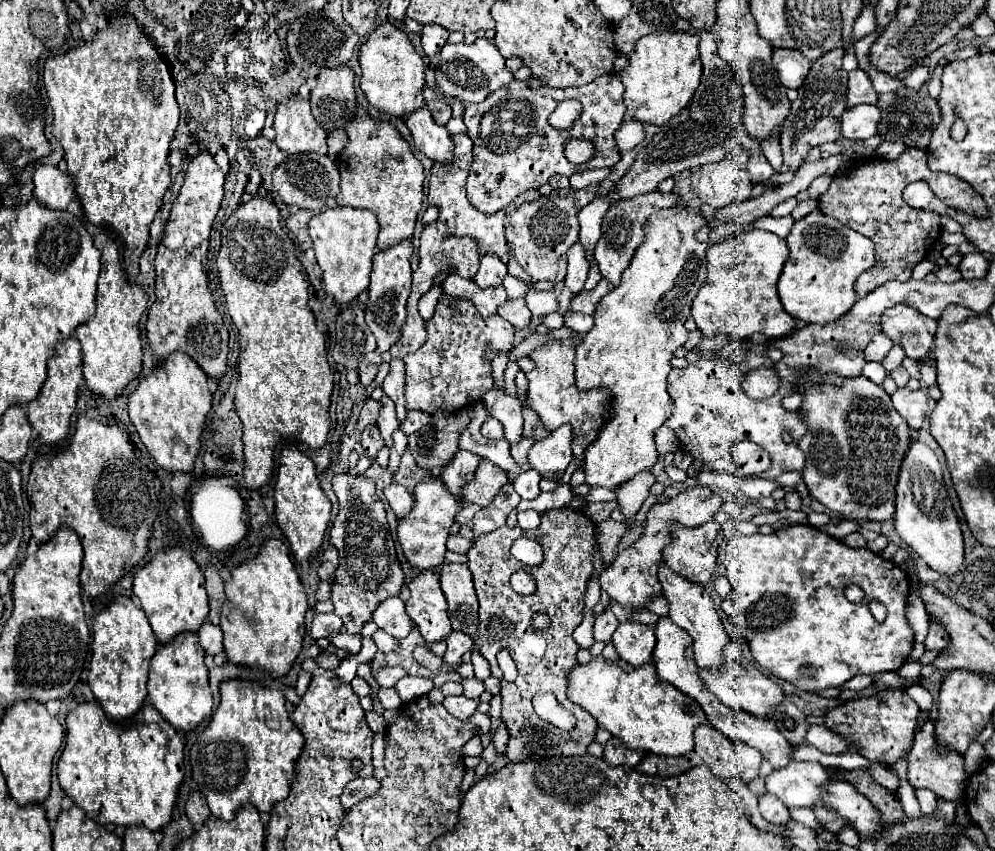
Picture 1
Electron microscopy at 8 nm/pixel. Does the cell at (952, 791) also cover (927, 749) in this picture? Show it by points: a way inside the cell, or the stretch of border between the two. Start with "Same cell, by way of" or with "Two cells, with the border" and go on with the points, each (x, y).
Same cell, by way of (940, 770)

